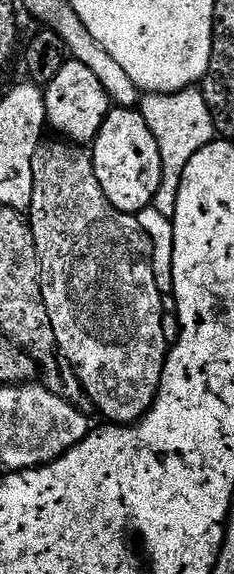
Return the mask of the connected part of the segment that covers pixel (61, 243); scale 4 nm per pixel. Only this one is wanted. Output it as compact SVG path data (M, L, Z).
M69 139L54 140L58 141L39 145L42 157L34 157L34 194L32 195L28 216L31 219L31 225L36 230L37 244L42 249L43 257L46 258L46 296L47 304L50 304L50 315L53 330L56 333L56 343L63 357L66 357L78 372L79 379L82 380L83 387L86 389L86 395L93 402L93 408L98 413L99 411L102 412L106 416L105 420L107 422L126 423L131 421L137 423L153 407L158 390L130 389L130 381L134 381L134 385L138 385L138 381L142 381L142 377L146 377L146 385L150 385L150 381L154 381L154 385L158 388L161 386L161 375L167 359L162 355L162 335L168 331L168 321L166 317L158 321L158 349L154 349L154 345L142 345L142 357L158 357L158 361L134 361L134 357L138 357L138 353L134 353L134 349L138 349L138 345L134 345L134 337L130 337L130 325L134 325L134 321L130 321L130 293L126 293L126 289L142 289L142 285L146 285L146 289L154 289L154 283L160 279L160 273L158 269L150 273L150 267L156 263L156 259L150 256L150 245L146 245L146 237L142 237L144 227L138 222L137 216L133 213L121 213L116 207L112 207L108 195L104 195L103 188L100 187L100 179L96 177L93 152Z

